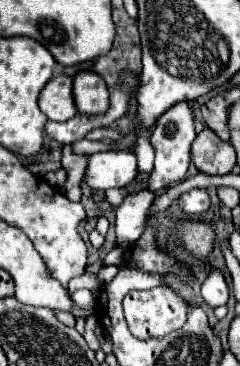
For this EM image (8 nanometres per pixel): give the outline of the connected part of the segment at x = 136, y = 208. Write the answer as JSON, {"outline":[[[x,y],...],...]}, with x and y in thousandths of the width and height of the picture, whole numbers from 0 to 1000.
{"outline":[[[579,519],[529,536],[513,557],[479,574],[479,634],[488,634],[488,672],[513,683],[538,683],[579,645],[604,634],[613,585],[646,546],[646,530],[629,519]]]}

